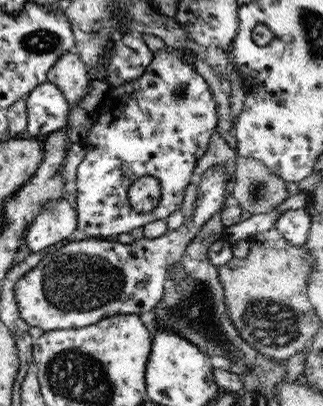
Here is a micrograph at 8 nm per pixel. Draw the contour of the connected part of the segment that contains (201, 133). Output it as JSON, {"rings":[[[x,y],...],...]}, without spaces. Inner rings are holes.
{"rings":[[[165,46],[163,50],[154,53],[152,62],[146,67],[144,74],[133,81],[128,81],[118,87],[110,88],[108,91],[108,96],[110,96],[109,106],[107,106],[104,112],[99,116],[96,116],[95,114],[92,116],[96,118],[94,125],[86,132],[86,135],[80,139],[80,144],[83,146],[85,156],[77,167],[77,179],[74,183],[75,186],[73,190],[73,203],[77,210],[77,229],[80,230],[80,232],[84,232],[84,234],[88,234],[90,238],[101,240],[124,234],[124,232],[129,234],[134,228],[146,226],[146,224],[150,224],[150,222],[154,222],[154,220],[167,219],[172,212],[176,212],[176,210],[183,208],[184,190],[186,190],[186,186],[190,184],[192,172],[194,172],[194,168],[196,168],[196,162],[204,156],[210,143],[210,137],[216,132],[219,123],[219,113],[216,101],[213,97],[213,91],[209,84],[204,80],[204,77],[195,70],[193,64],[184,63],[184,55],[186,54],[194,56],[195,53],[193,53],[192,50],[187,52],[185,48],[171,48],[170,46]],[[178,89],[184,91],[184,96],[178,96],[178,94],[176,94]],[[146,175],[160,179],[160,202],[158,202],[158,206],[156,206],[152,212],[138,214],[138,212],[130,206],[128,189],[130,189],[130,185],[132,185],[136,179],[140,179],[140,177]]]}

